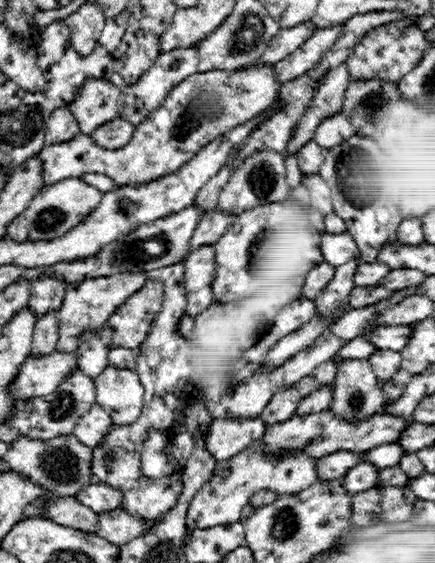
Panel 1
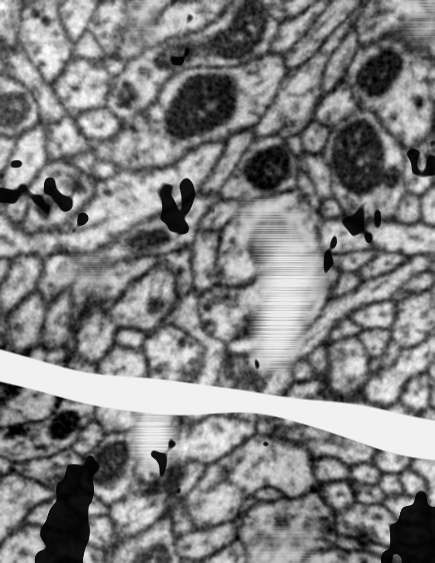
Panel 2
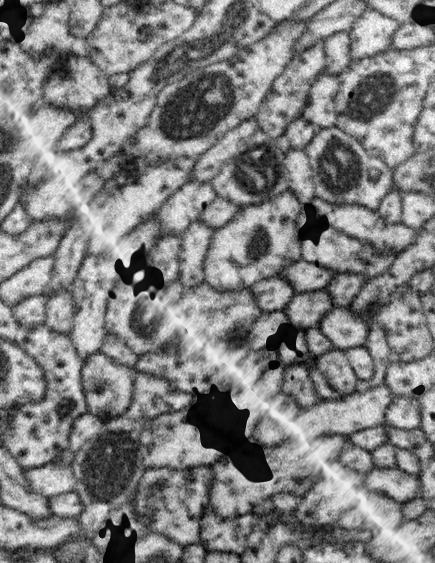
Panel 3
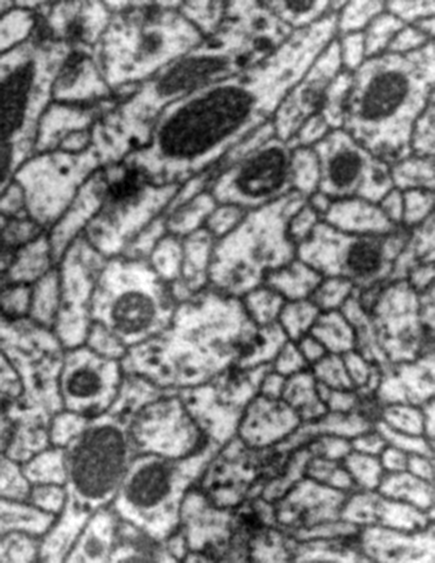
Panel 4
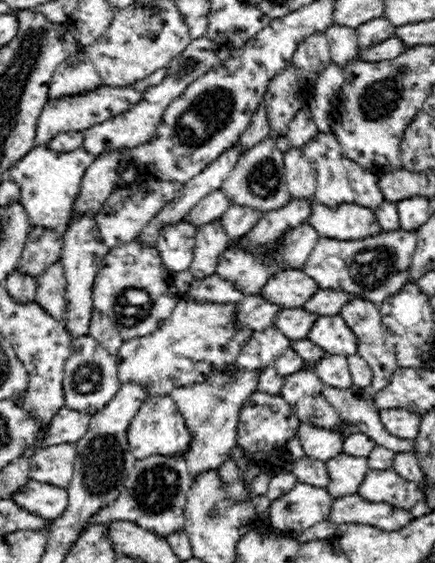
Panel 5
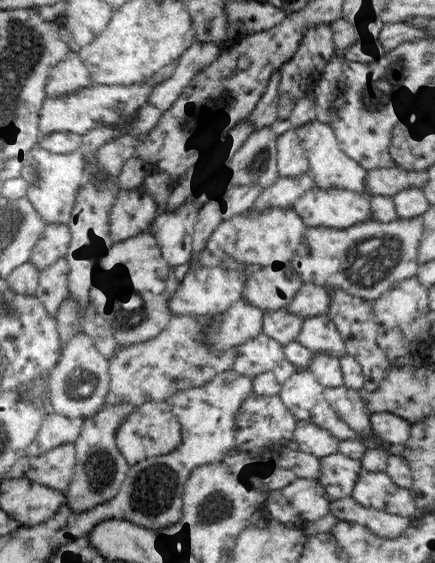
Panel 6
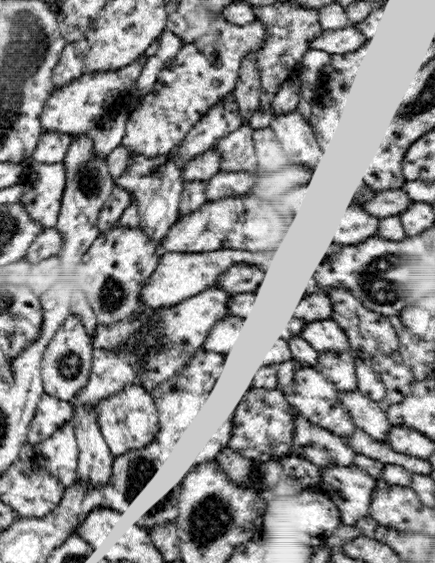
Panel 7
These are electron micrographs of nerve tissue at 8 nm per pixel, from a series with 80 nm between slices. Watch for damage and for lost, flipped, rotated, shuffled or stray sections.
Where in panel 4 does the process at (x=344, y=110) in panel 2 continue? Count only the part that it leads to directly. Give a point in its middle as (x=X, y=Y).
(x=332, y=110)

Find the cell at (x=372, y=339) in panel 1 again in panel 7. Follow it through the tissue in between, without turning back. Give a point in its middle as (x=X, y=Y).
(x=325, y=336)

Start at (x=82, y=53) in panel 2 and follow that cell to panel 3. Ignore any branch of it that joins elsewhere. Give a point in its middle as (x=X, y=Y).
(x=51, y=31)

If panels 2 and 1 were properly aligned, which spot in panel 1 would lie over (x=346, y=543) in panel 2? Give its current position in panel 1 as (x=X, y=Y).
(x=355, y=531)

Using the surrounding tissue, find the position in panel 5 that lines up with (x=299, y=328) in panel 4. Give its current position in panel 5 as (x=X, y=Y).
(x=307, y=331)

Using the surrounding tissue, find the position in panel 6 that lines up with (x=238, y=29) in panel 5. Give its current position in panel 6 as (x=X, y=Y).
(x=253, y=23)

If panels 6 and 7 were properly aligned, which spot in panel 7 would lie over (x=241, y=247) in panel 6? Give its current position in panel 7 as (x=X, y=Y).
(x=226, y=234)

